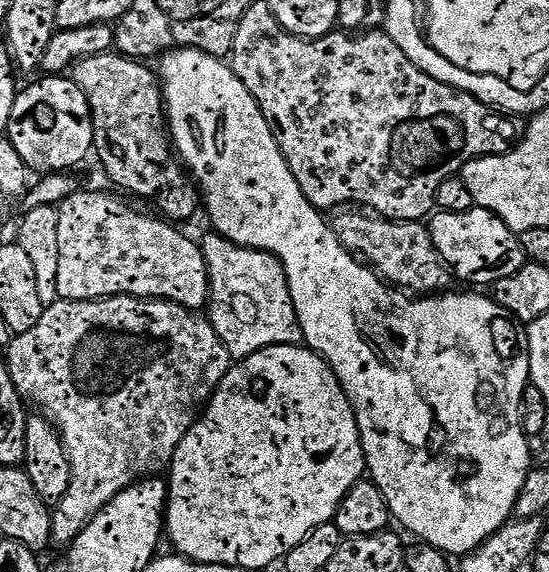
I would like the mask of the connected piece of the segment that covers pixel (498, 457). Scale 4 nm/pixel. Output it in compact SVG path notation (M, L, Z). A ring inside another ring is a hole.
M176 48L170 51L163 60L161 85L167 128L174 153L180 162L189 167L190 173L201 191L201 202L205 207L205 214L207 210L212 224L215 225L212 226L214 233L221 235L222 238L228 238L238 246L248 246L254 250L268 250L270 254L279 259L279 263L285 268L302 341L331 365L345 396L350 400L353 412L357 416L357 428L361 432L361 444L367 461L367 474L370 481L374 482L377 488L381 488L391 509L392 519L396 523L400 522L409 533L416 534L420 543L431 546L435 550L441 550L448 556L471 554L477 547L489 541L498 530L512 521L515 505L519 503L519 494L523 490L527 474L533 469L532 443L523 430L523 397L531 380L531 361L527 352L527 340L495 340L493 338L495 324L499 328L501 320L499 320L497 310L493 308L494 297L483 295L486 293L436 292L430 296L412 296L380 278L370 266L347 251L336 236L334 229L328 223L327 226L323 223L324 215L316 210L313 204L309 204L309 200L301 192L301 184L297 184L293 172L289 172L289 164L283 153L280 152L277 140L273 136L261 108L255 102L249 88L245 88L245 84L241 84L241 80L235 75L235 71L231 69L230 65L226 61L214 58L211 54L203 54L199 50L186 48ZM453 342L459 344L461 348L465 348L465 350L457 352L459 362L463 366L461 368L463 374L453 374Z

